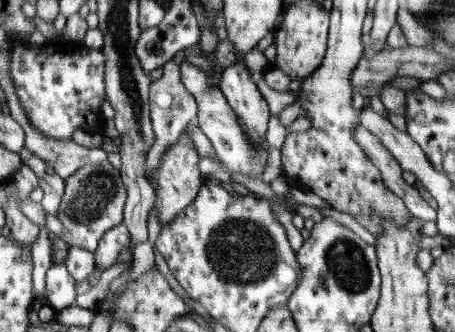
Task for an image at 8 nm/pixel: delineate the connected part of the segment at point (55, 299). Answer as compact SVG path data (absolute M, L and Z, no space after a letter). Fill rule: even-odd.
M53 264L45 275L45 285L49 305L56 311L75 304L76 281L64 264Z

